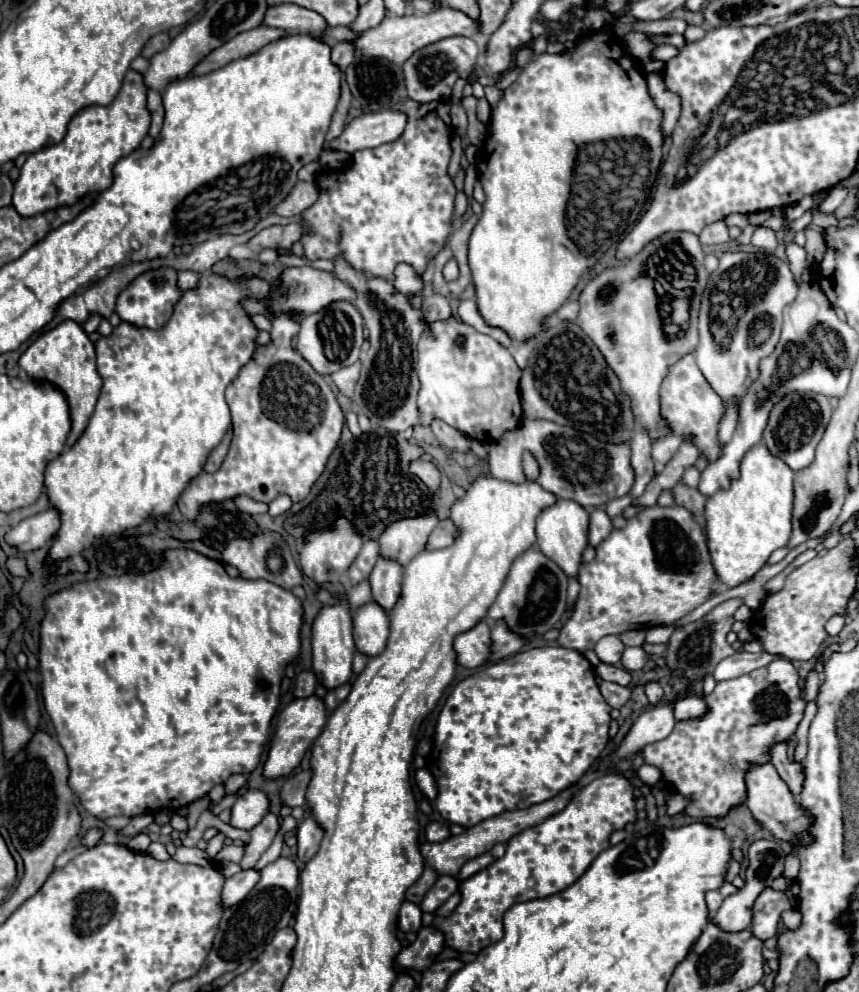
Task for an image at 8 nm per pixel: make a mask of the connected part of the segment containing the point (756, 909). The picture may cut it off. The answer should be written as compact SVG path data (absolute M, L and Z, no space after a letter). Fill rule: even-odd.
M765 887L759 897L753 903L753 921L751 921L751 933L765 941L777 935L781 913L789 909L791 903L785 893L779 893L771 887Z

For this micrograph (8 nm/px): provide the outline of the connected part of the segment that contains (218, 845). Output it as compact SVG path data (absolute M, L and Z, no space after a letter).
M219 832L210 841L208 841L205 851L209 857L215 857L217 853L224 847L223 841L225 838L226 836L222 832Z

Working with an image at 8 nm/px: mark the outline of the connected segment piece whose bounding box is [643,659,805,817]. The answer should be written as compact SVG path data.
M775 659L769 665L737 679L719 681L715 691L707 695L705 701L709 705L709 713L705 713L705 717L679 721L669 737L647 745L643 749L643 757L645 763L661 769L669 787L691 797L691 803L685 809L687 815L721 817L733 805L745 801L745 769L749 765L757 765L757 761L769 761L769 745L773 745L773 741L787 741L795 733L799 721L803 719L805 701L801 697L801 677L789 659Z

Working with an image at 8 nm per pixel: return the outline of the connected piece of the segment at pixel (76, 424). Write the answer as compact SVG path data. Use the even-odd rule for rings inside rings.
M71 319L59 323L55 329L49 329L41 333L19 357L19 367L31 377L31 379L45 379L57 385L69 401L71 407L71 433L67 437L67 445L73 445L77 437L83 433L85 425L89 423L89 417L95 409L99 391L101 391L101 377L95 367L95 347L83 327Z

